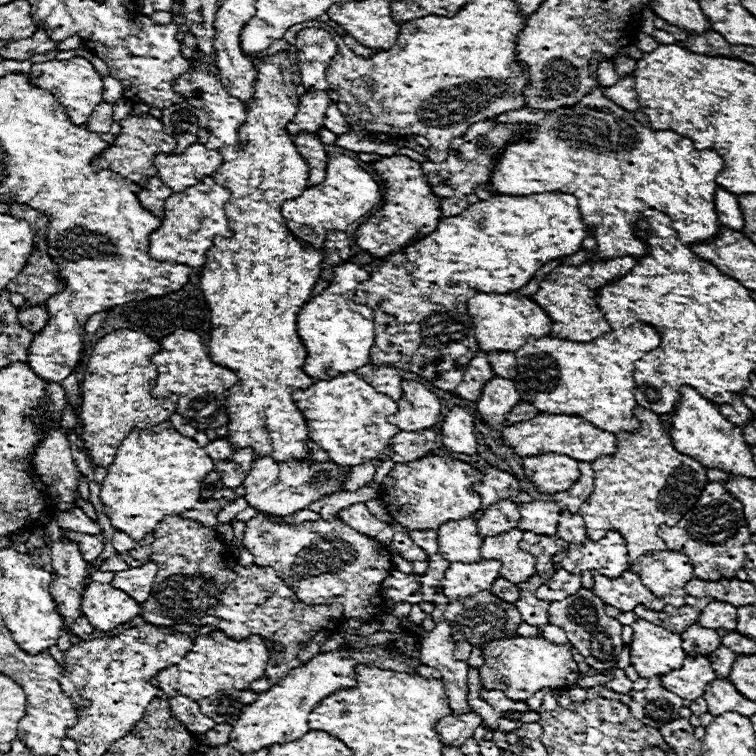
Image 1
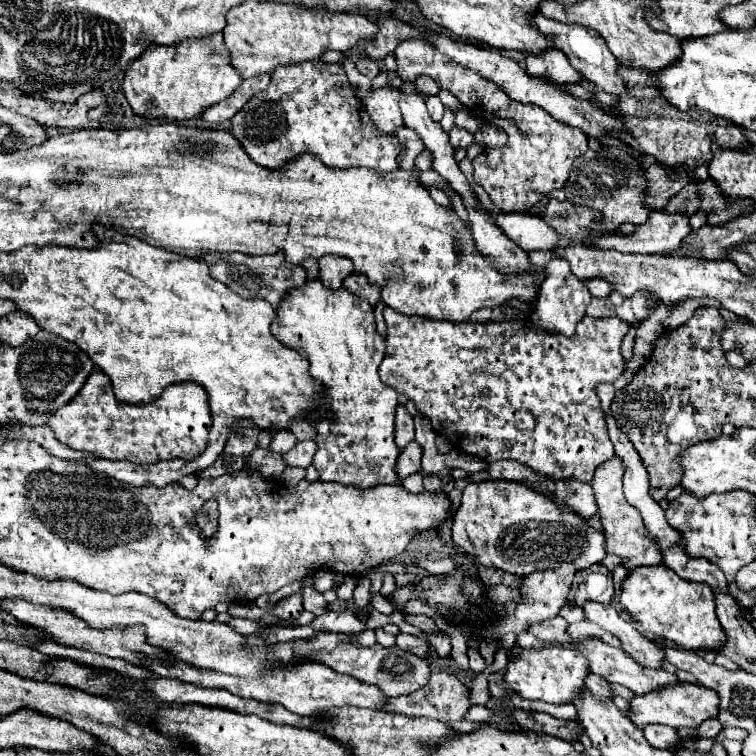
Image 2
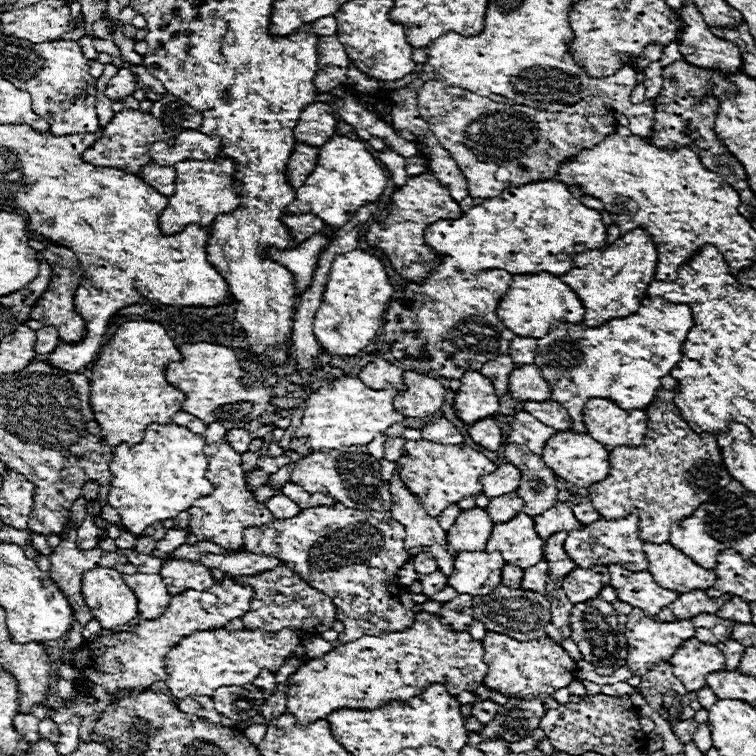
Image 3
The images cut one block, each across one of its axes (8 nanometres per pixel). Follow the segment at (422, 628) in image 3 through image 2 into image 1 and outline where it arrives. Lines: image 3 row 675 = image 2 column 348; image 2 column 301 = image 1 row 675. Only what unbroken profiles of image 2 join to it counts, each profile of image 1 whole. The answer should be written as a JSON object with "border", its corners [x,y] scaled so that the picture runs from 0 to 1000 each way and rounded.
{"border":[[[524,833],[524,836],[495,836],[492,841],[476,841],[474,849],[466,849],[463,854],[444,860],[444,862],[429,862],[418,865],[407,878],[394,881],[381,889],[378,897],[373,897],[365,907],[357,913],[341,918],[341,926],[333,931],[325,931],[320,939],[320,947],[310,952],[302,987],[307,987],[312,995],[339,995],[344,989],[354,989],[360,984],[381,984],[394,976],[399,976],[407,963],[407,944],[418,937],[418,931],[455,910],[471,907],[468,899],[468,881],[484,878],[484,881],[500,881],[508,886],[524,886],[524,889],[548,889],[553,873],[553,844],[542,836]]]}

